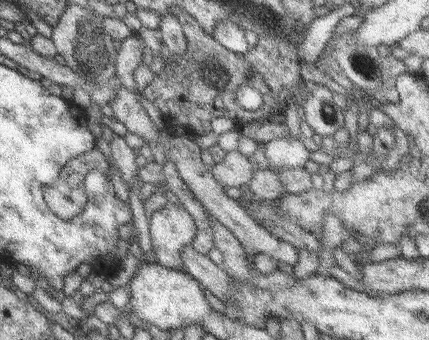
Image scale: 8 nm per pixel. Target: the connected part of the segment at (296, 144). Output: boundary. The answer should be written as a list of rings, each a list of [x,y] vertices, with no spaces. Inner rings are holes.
[[[288,135],[265,142],[263,157],[274,170],[302,169],[309,160],[308,152],[300,140]]]

